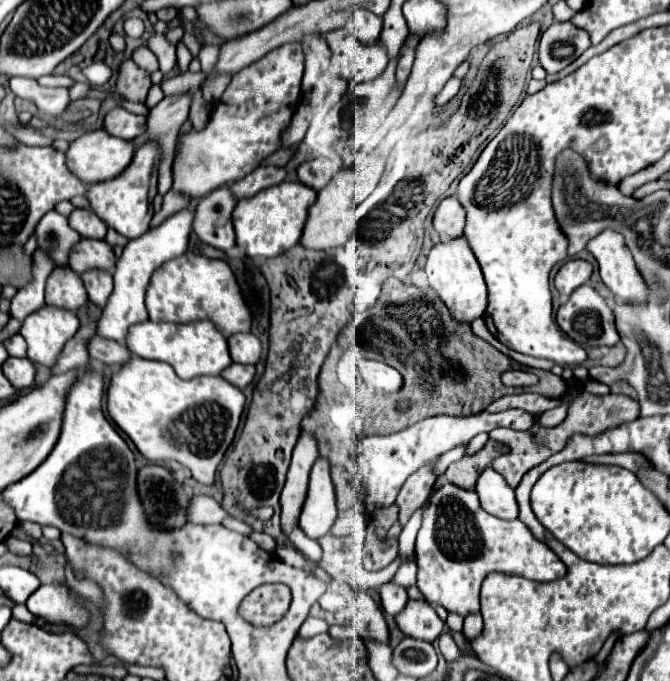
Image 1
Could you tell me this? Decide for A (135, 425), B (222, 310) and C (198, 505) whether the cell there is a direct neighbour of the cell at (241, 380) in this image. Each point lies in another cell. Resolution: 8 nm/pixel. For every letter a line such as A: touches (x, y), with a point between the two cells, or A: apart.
A: touches (230, 382)
B: apart
C: apart

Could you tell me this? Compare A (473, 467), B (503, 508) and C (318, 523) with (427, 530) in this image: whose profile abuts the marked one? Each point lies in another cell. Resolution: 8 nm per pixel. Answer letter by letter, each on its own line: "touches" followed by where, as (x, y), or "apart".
A: touches (458, 485)
B: touches (489, 512)
C: apart

